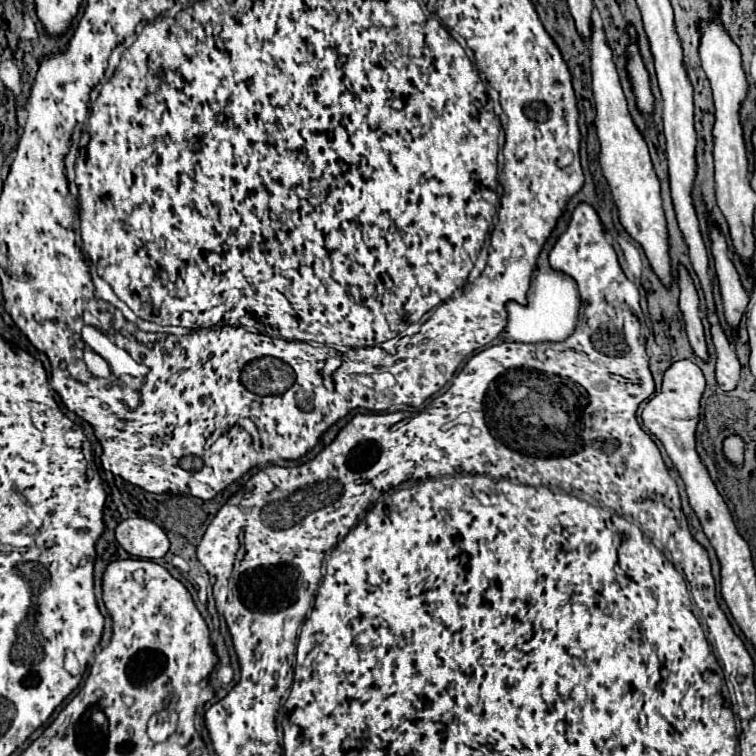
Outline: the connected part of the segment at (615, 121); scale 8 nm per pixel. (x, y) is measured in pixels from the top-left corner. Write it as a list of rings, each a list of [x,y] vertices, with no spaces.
[[[592,27],[590,41],[592,41],[592,47],[590,47],[592,93],[594,93],[594,101],[596,101],[596,133],[598,133],[598,139],[602,145],[600,167],[610,185],[612,197],[616,201],[616,207],[620,213],[620,223],[644,247],[654,273],[662,279],[664,285],[668,285],[672,277],[670,277],[666,217],[664,217],[662,199],[660,199],[660,181],[654,173],[648,145],[628,111],[628,103],[626,103],[622,85],[620,85],[620,77],[616,71],[612,49],[608,47],[604,29]]]

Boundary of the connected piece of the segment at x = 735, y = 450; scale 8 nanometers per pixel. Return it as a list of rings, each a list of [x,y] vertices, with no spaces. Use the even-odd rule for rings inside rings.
[[[738,435],[728,437],[728,439],[724,441],[724,455],[726,455],[732,463],[742,465],[742,453],[744,453],[744,443],[742,443],[742,439],[740,439]]]

